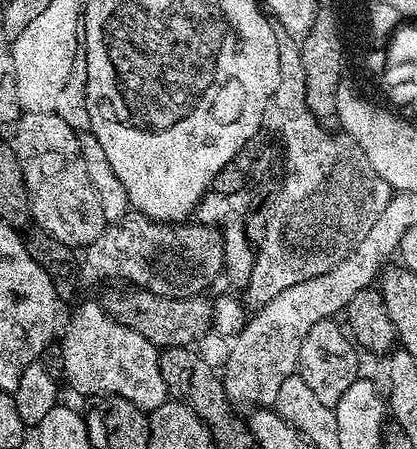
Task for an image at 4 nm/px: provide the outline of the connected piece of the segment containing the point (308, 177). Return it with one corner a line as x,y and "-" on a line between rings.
269,17
269,28
279,55
279,81
272,104
280,116
284,164
280,194
271,207
250,280
244,286
244,302
250,308
264,306
292,284
324,276
336,268
368,236
392,196
390,185
376,176
368,156
349,134
328,132
308,108
299,39
288,34
277,18

